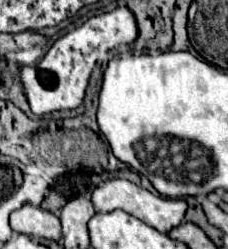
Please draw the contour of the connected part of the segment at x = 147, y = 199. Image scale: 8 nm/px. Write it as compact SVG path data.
M109 179L107 183L103 183L101 187L97 187L93 191L93 205L95 211L115 211L115 209L123 209L125 213L141 219L143 223L155 227L161 233L169 233L173 227L177 227L187 211L187 203L181 199L169 199L169 197L161 197L161 195L153 195L147 189L127 181L127 179Z

